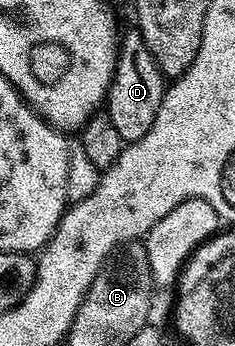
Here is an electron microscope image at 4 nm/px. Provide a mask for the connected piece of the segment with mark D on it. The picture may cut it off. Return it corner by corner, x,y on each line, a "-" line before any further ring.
136,29
123,34
118,48
118,60
114,66
114,76
106,94
105,114
109,115
116,133
120,133
123,144
135,143
152,129
156,113
160,113
160,101
164,90
164,76
156,65
144,37

